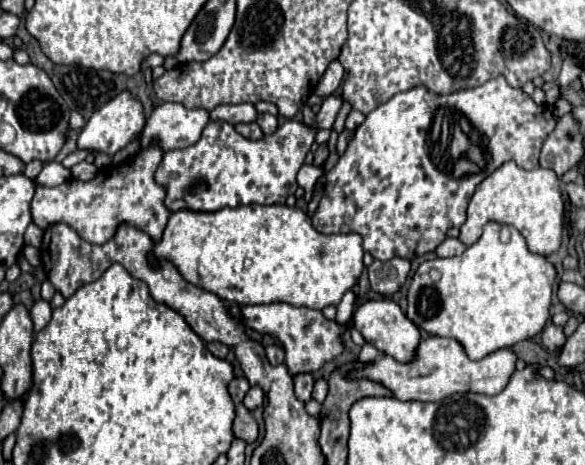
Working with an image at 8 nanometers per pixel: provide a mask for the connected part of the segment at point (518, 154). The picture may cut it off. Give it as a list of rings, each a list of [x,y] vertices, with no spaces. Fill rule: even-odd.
[[[503,76],[449,96],[429,92],[423,86],[399,92],[389,102],[367,114],[365,122],[355,130],[355,138],[351,138],[345,154],[327,172],[323,196],[311,218],[313,228],[323,234],[361,234],[365,252],[375,260],[391,260],[397,256],[415,260],[417,256],[431,254],[447,238],[449,228],[459,228],[465,222],[469,198],[479,182],[483,182],[493,170],[509,160],[523,170],[537,168],[543,140],[555,124],[551,108],[537,106],[531,96],[523,94],[519,88],[511,88]],[[451,130],[461,130],[465,140],[457,166],[455,160],[451,160],[449,148],[445,148],[445,136],[451,138]]]

